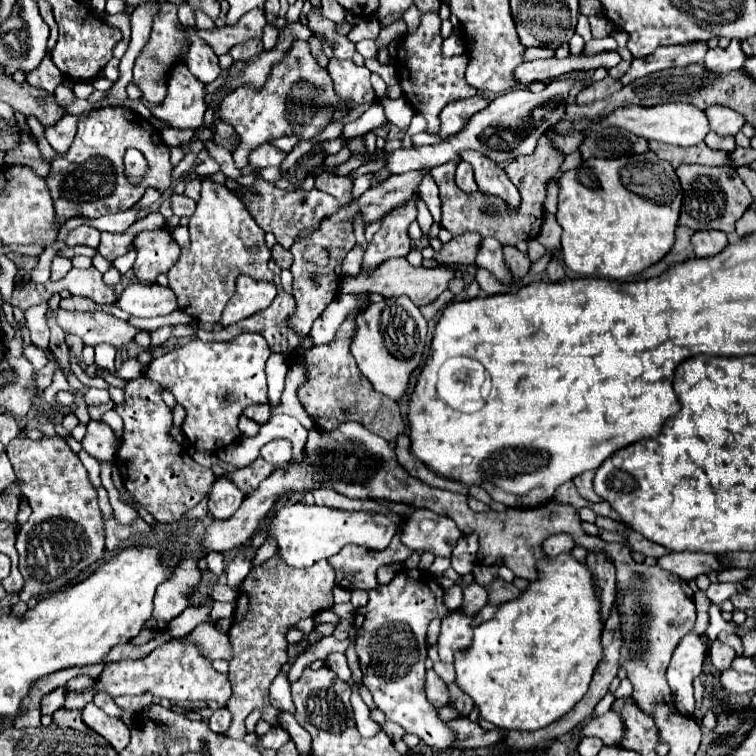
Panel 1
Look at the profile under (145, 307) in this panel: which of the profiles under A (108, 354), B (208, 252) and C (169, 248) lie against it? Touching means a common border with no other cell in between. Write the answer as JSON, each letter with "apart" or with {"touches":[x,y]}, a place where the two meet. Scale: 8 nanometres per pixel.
{"A":"apart","B":{"touches":[176,296]},"C":{"touches":[147,282]}}

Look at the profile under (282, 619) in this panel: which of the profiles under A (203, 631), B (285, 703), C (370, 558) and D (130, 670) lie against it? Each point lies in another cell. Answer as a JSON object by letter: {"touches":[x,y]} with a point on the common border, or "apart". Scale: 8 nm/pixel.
{"A":{"touches":[231,647]},"B":{"touches":[269,693]},"C":{"touches":[334,571]},"D":{"touches":[231,689]}}

